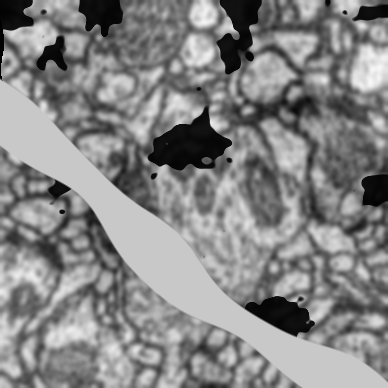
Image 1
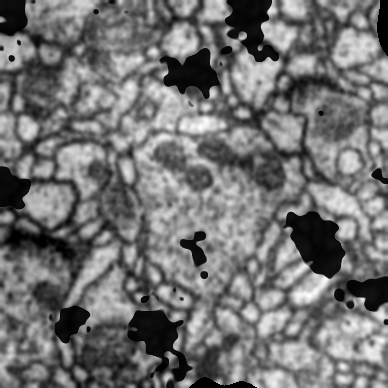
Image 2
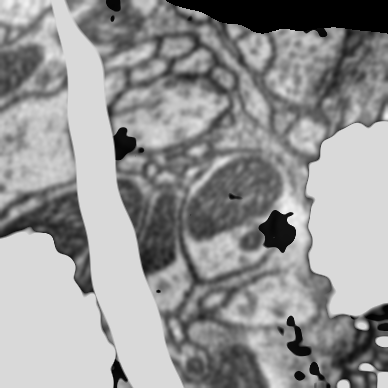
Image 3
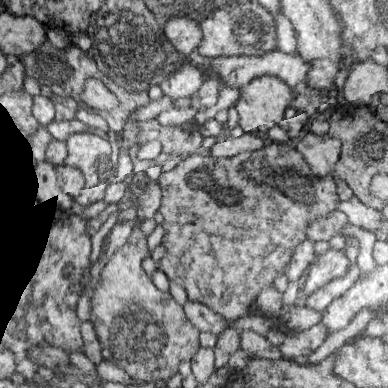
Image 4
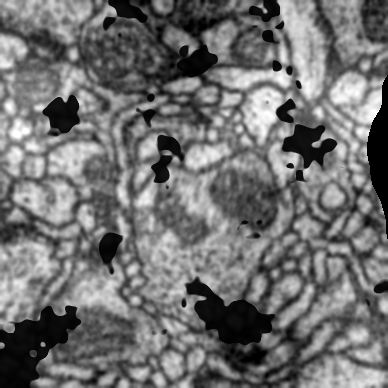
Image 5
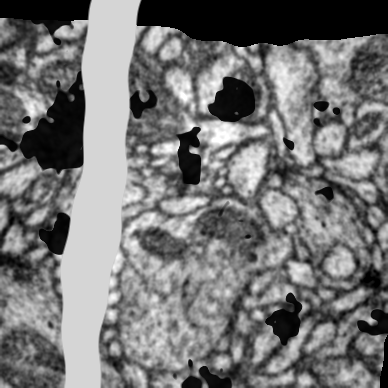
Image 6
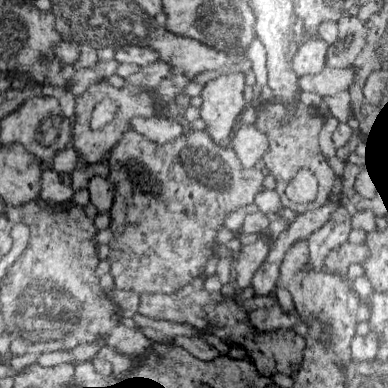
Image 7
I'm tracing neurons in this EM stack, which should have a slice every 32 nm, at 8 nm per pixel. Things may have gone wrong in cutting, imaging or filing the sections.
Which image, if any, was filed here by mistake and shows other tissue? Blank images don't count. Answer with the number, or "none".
3

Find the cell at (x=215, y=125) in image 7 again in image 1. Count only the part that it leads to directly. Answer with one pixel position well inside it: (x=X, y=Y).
(x=263, y=79)

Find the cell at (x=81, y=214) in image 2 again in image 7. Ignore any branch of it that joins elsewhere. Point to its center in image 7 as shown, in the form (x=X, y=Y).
(x=52, y=189)

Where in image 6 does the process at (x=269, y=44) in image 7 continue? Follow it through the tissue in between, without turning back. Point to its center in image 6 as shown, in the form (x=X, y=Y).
(x=293, y=75)

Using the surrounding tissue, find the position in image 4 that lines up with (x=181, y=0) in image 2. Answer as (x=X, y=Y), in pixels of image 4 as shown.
(x=183, y=35)

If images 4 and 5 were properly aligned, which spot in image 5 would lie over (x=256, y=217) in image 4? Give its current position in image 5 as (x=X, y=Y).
(x=219, y=253)

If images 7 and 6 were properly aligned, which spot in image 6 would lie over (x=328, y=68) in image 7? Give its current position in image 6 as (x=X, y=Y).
(x=345, y=152)

